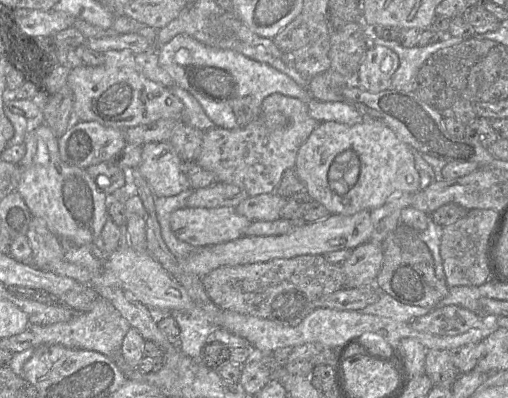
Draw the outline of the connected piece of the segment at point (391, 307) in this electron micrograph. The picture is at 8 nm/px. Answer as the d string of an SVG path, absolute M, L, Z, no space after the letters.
M385 292L380 293L380 297L375 303L368 305L362 310L366 314L386 317L406 323L426 315L429 311L427 308L404 304Z

